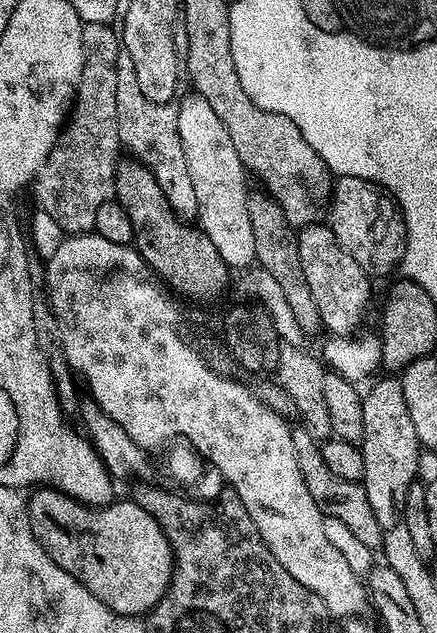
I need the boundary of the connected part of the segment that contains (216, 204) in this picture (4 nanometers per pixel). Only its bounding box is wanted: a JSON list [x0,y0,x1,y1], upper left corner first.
[179,92,257,270]

